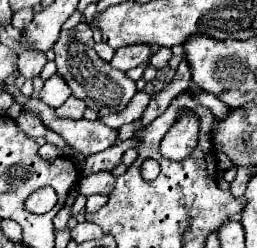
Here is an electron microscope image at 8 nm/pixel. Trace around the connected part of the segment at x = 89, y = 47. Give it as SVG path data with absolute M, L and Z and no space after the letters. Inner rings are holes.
M78 23L74 29L61 30L60 39L54 45L54 53L56 53L56 59L54 59L56 73L68 83L72 95L86 101L86 105L92 111L96 111L100 117L112 113L112 109L118 111L120 107L124 107L124 99L130 99L126 93L126 91L130 91L130 87L136 93L134 81L130 81L126 73L114 69L110 63L102 61L96 55L94 39L92 39L92 27L88 23ZM112 77L114 77L114 81L112 81ZM118 77L122 77L120 85L118 85ZM118 87L122 87L122 89L118 89Z

